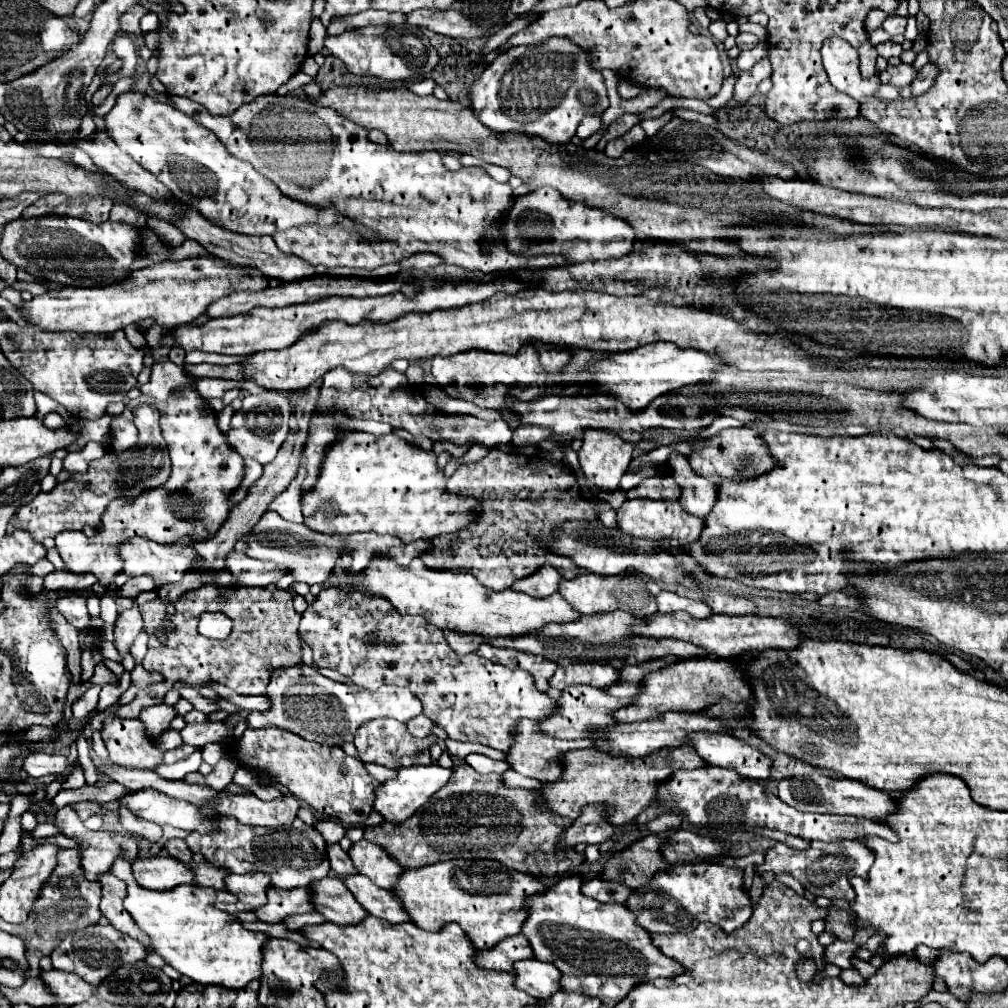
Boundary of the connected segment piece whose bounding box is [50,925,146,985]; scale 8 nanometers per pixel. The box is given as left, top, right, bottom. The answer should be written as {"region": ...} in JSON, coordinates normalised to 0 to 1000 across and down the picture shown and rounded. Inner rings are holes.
{"region":[[[93,918],[91,932],[65,932],[52,943],[50,951],[52,951],[54,961],[75,965],[89,977],[99,977],[99,973],[103,973],[103,969],[107,969],[111,961],[119,959],[121,955],[135,955],[143,949],[145,949],[145,941],[135,932],[119,926],[111,918],[105,918],[105,920]],[[127,943],[129,943],[129,949],[119,949],[121,945],[127,945]],[[115,951],[119,951],[119,955],[115,955]]]}

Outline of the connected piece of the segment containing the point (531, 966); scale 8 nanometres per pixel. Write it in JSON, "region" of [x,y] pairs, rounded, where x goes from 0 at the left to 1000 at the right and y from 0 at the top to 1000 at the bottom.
{"region":[[[534,951],[512,955],[512,979],[532,991],[544,991],[556,983],[556,961]]]}

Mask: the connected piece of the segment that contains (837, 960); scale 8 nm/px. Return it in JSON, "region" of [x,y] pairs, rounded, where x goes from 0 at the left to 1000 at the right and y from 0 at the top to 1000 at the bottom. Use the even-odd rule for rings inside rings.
{"region":[[[831,932],[823,939],[819,939],[817,953],[825,955],[825,957],[831,957],[833,961],[843,961],[845,959],[845,951],[849,949],[849,943],[851,943],[851,936],[847,936],[847,934],[833,934]]]}

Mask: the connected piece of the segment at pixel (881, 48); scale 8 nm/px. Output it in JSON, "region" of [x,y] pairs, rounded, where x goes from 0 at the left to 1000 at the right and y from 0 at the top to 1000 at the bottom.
{"region":[[[883,41],[869,45],[869,51],[871,51],[871,55],[875,55],[877,59],[893,57],[893,55],[895,55],[895,47],[893,47],[893,45],[889,45],[889,43],[883,43]]]}

